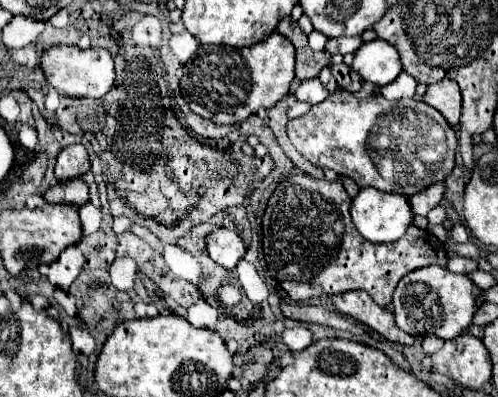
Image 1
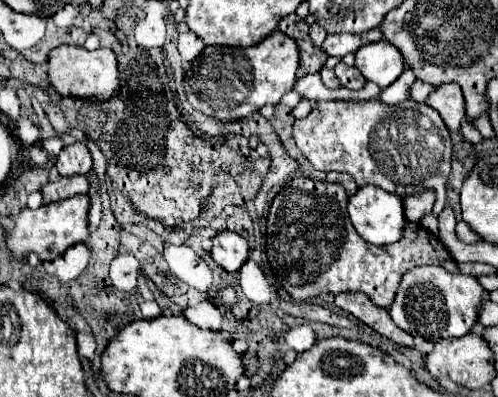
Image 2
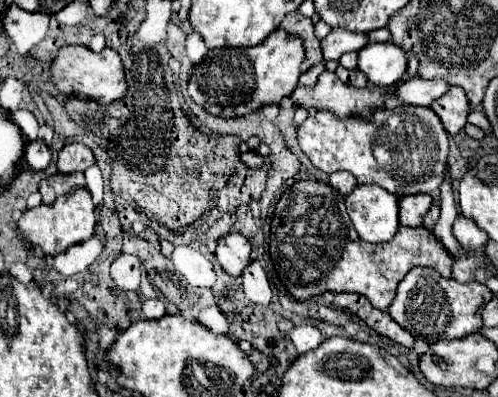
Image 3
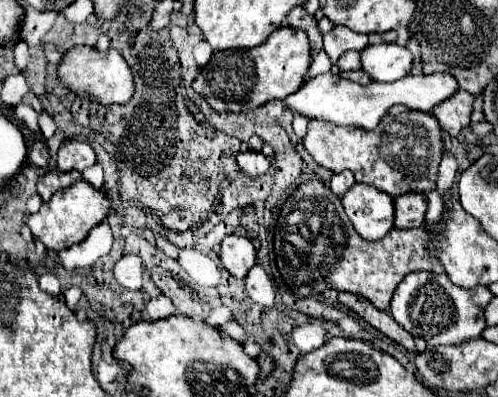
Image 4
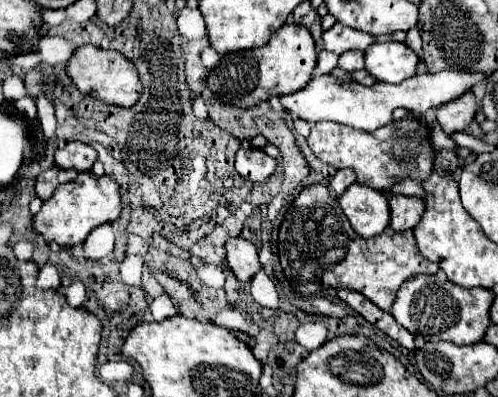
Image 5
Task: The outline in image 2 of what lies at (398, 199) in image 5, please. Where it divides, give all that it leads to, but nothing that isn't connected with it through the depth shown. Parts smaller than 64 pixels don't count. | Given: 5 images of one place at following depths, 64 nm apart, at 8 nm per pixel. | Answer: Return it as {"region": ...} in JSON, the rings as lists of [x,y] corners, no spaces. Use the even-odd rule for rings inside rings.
{"region":[[[424,190],[420,194],[412,194],[404,198],[404,208],[406,208],[406,218],[408,222],[418,222],[422,220],[426,214],[432,212],[436,200],[436,192],[434,190]]]}

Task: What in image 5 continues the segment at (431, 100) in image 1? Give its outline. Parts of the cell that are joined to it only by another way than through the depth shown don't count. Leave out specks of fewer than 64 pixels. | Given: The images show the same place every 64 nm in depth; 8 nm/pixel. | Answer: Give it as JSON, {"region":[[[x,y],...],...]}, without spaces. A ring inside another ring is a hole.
{"region":[[[466,92],[456,100],[438,106],[436,120],[446,134],[462,132],[474,120],[474,112],[476,112],[476,98],[472,92]]]}

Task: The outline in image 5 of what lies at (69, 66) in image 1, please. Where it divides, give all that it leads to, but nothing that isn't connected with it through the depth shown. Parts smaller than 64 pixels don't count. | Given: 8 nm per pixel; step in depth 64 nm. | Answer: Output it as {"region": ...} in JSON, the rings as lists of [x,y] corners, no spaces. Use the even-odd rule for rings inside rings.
{"region":[[[82,46],[68,60],[66,74],[72,78],[72,82],[76,84],[76,88],[82,94],[92,96],[92,98],[96,98],[100,102],[106,102],[106,104],[116,104],[116,106],[122,106],[122,108],[130,108],[140,98],[140,80],[136,76],[136,68],[128,58],[124,58],[116,50]]]}

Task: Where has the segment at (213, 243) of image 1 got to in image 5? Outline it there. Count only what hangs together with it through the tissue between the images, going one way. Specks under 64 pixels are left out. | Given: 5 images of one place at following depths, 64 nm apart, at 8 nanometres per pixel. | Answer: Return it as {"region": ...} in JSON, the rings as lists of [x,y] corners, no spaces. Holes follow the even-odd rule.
{"region":[[[230,238],[230,240],[226,240],[224,248],[226,248],[228,268],[234,272],[234,276],[240,282],[248,282],[252,278],[252,272],[256,272],[256,268],[260,268],[256,246],[244,238]]]}

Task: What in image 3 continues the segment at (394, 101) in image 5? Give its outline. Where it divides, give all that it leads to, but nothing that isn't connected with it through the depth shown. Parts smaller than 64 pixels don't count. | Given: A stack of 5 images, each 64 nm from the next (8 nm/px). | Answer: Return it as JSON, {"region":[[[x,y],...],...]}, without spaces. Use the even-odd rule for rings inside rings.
{"region":[[[324,70],[318,78],[316,88],[302,88],[298,86],[292,92],[292,98],[298,106],[304,106],[308,110],[316,108],[328,108],[334,110],[336,116],[370,116],[376,108],[384,106],[384,94],[388,88],[372,86],[372,88],[352,88],[338,80],[334,72]],[[414,78],[398,86],[398,98],[404,104],[414,104],[414,106],[430,106],[432,100],[440,98],[448,90],[448,84],[444,80],[424,80],[424,78]]]}

